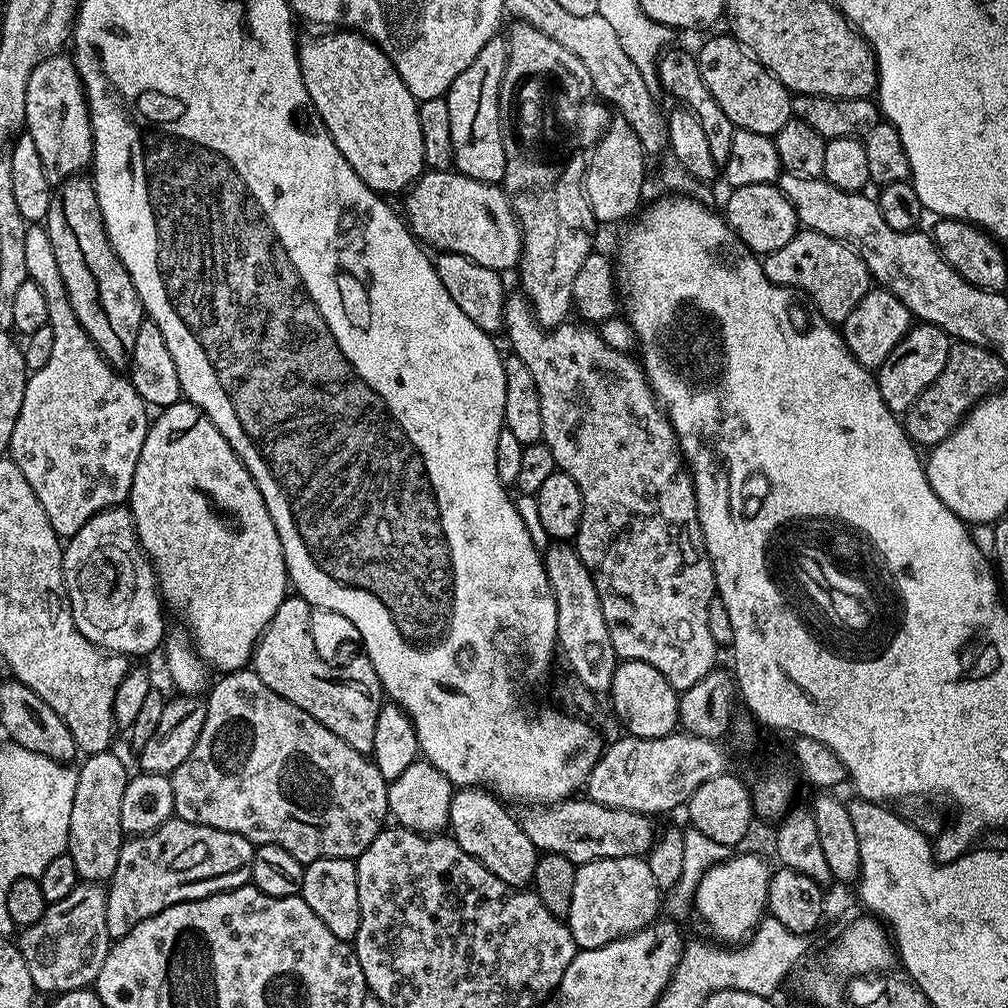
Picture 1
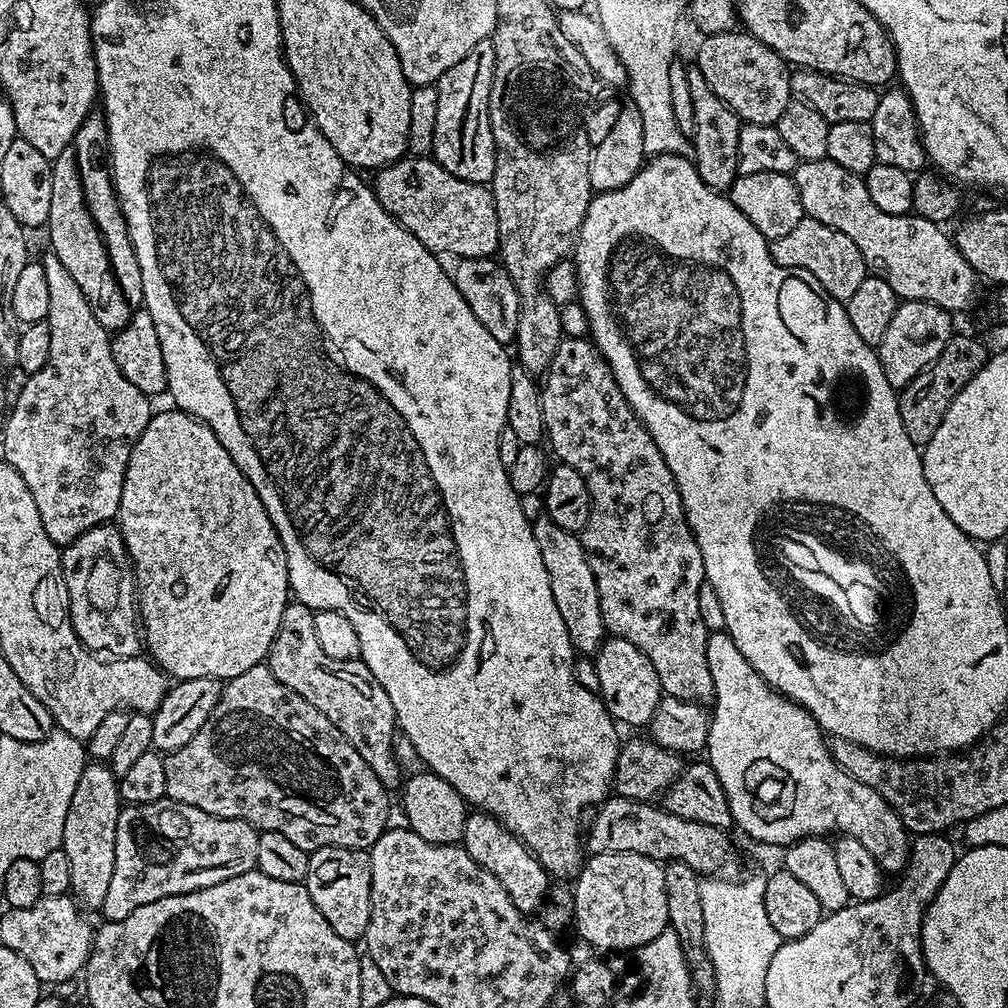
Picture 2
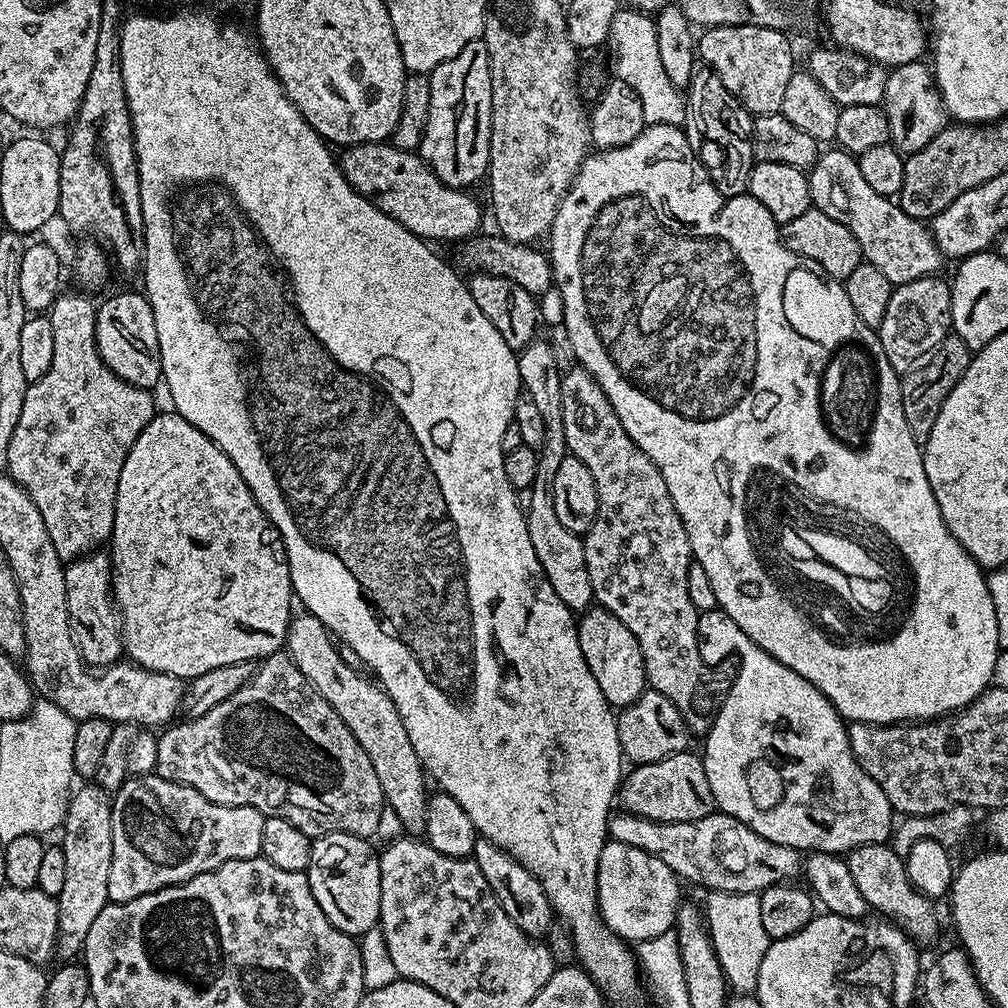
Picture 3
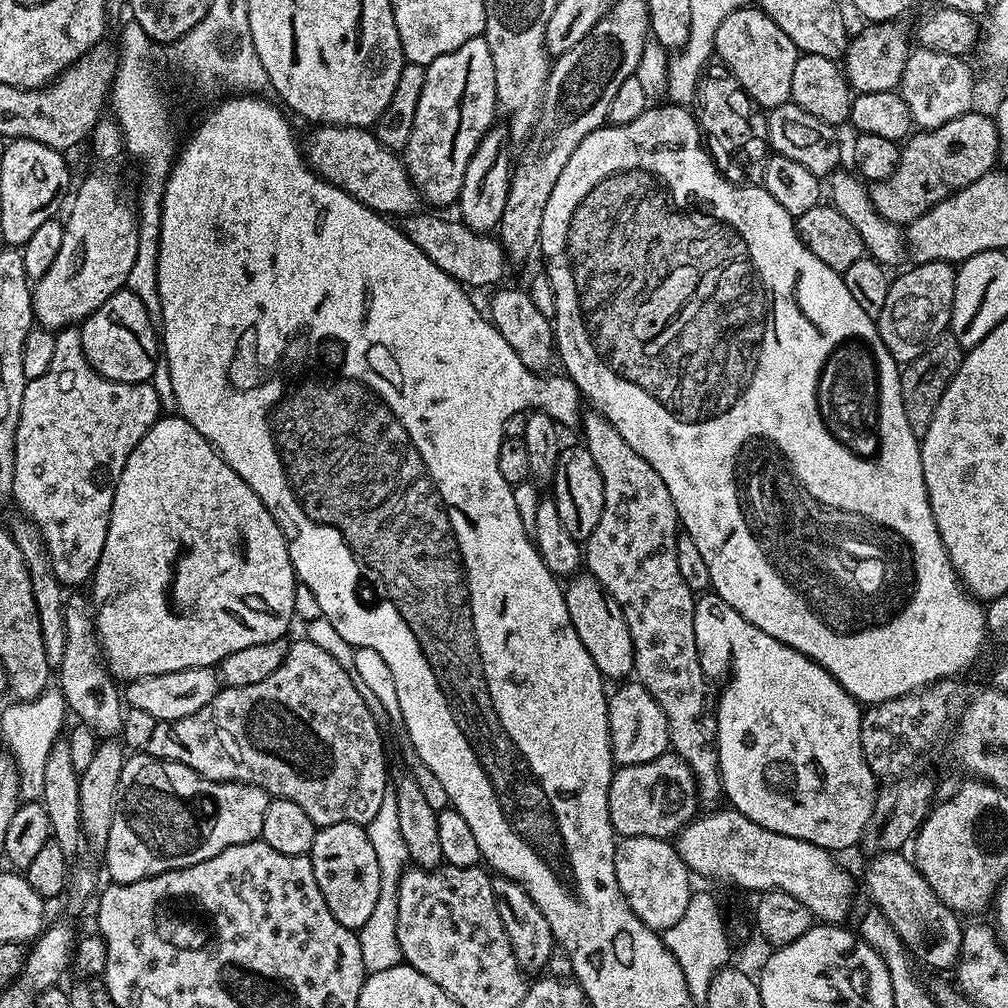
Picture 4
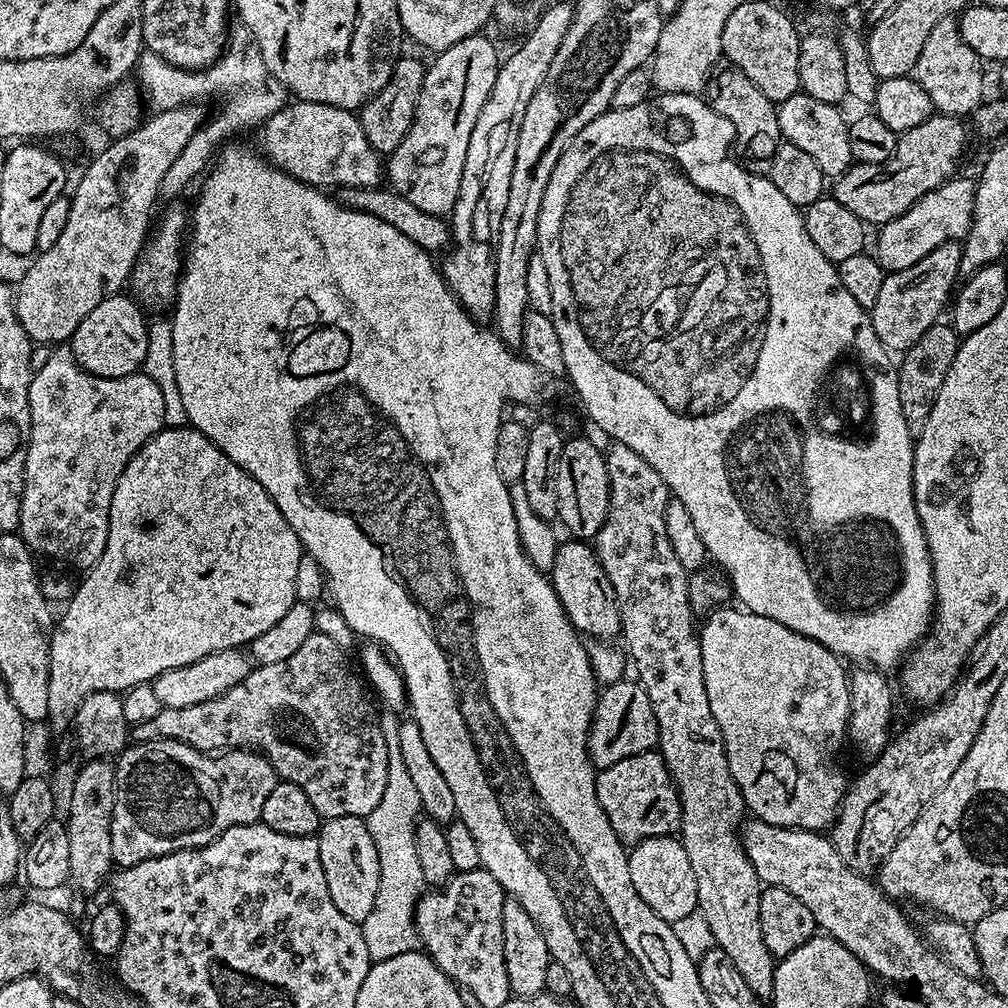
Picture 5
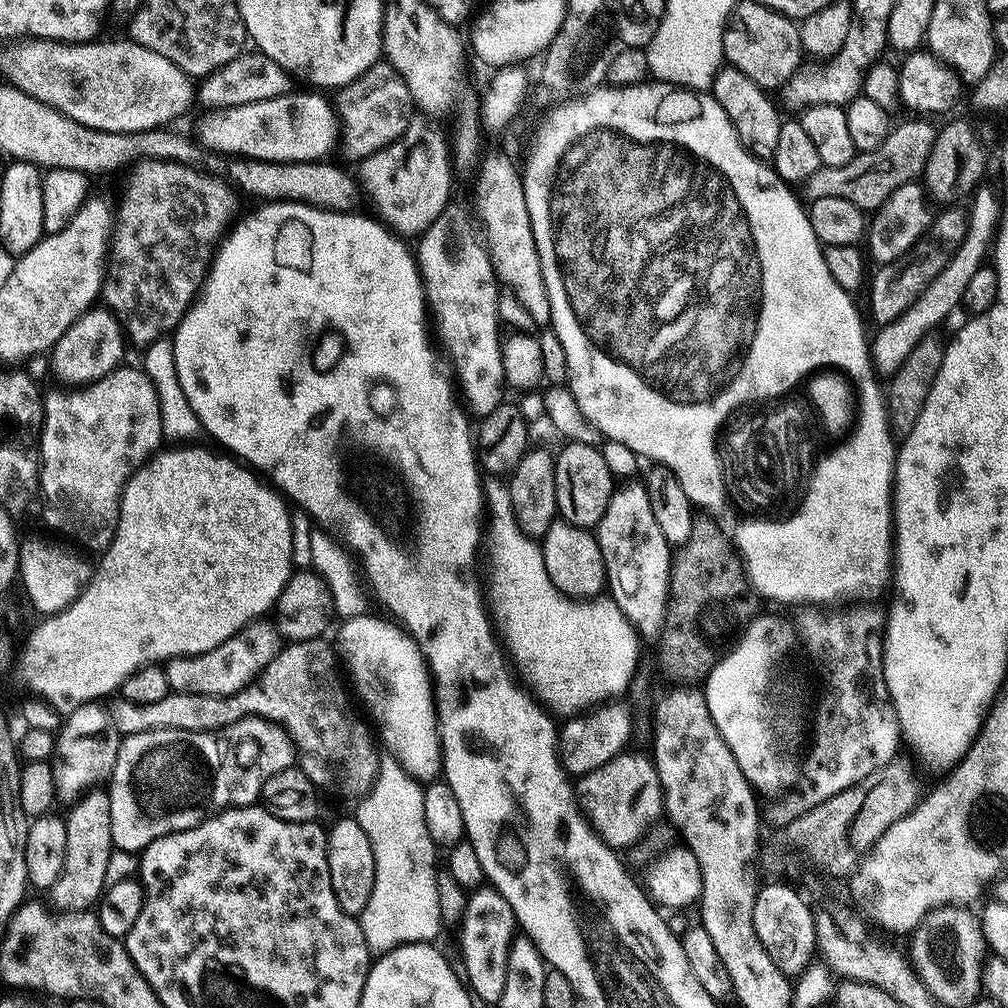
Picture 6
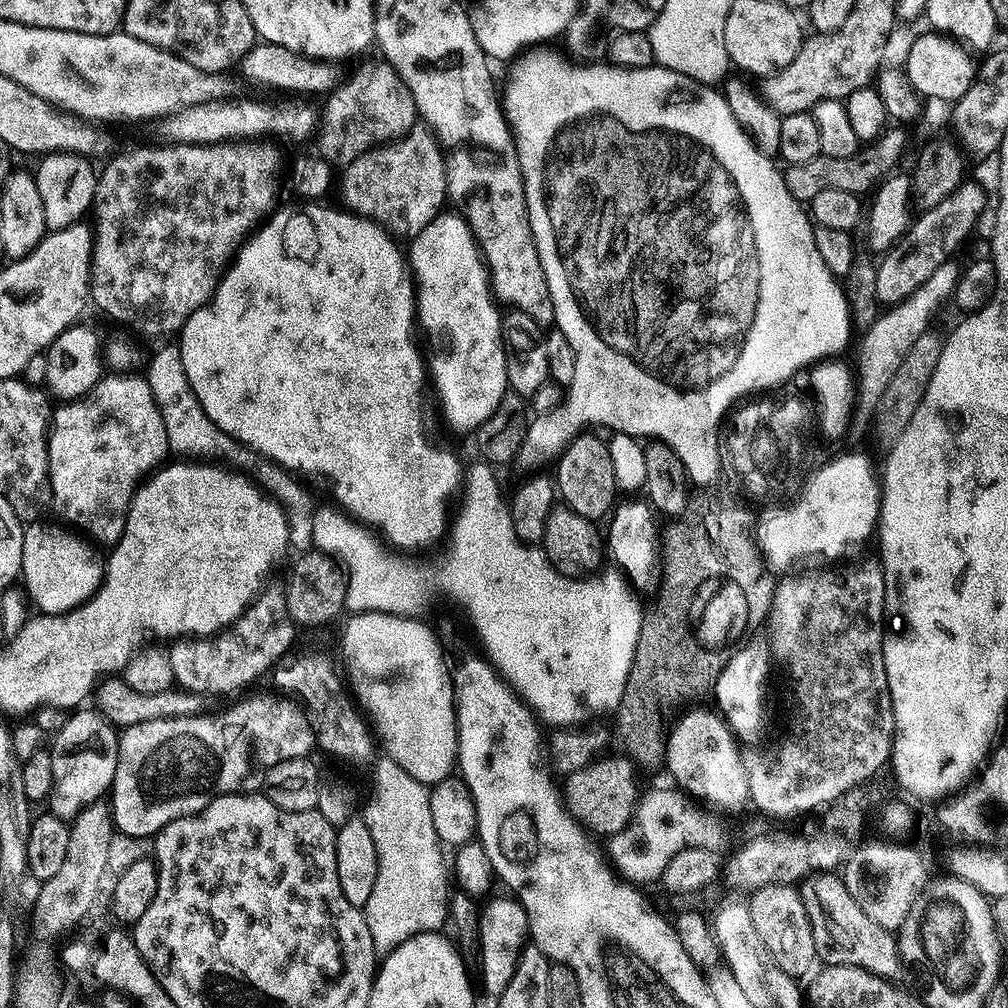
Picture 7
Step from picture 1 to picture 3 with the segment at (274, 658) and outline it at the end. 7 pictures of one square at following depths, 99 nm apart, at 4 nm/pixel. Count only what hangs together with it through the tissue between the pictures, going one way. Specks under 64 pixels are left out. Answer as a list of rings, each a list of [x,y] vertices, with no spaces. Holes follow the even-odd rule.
[[[296,614],[289,620],[286,654],[316,687],[318,694],[334,706],[338,718],[342,718],[350,734],[358,738],[358,746],[366,750],[374,765],[374,774],[378,774],[378,783],[382,785],[387,811],[396,815],[397,822],[408,831],[405,833],[409,837],[423,837],[430,795],[429,789],[424,789],[426,773],[418,754],[414,754],[414,746],[410,746],[410,734],[406,734],[406,726],[402,726],[402,718],[394,702],[375,679],[369,678],[360,668],[351,668],[341,658],[332,633],[316,616]]]

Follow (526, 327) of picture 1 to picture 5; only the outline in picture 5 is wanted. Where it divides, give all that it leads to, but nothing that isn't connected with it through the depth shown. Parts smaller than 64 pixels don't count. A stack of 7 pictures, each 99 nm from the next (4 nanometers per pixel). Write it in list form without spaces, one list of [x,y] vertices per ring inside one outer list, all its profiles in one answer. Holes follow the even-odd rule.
[[[613,443],[606,453],[606,459],[612,489],[608,517],[594,538],[596,557],[600,559],[602,570],[606,570],[614,586],[620,611],[622,641],[625,644],[623,647],[631,667],[632,664],[636,667],[635,679],[646,690],[650,706],[654,706],[654,718],[658,722],[658,751],[680,795],[678,839],[684,845],[686,858],[690,858],[690,866],[694,866],[698,911],[710,926],[715,947],[726,950],[746,986],[750,986],[756,996],[768,998],[772,995],[777,961],[770,950],[766,950],[766,942],[762,942],[762,922],[758,922],[762,885],[754,866],[750,866],[750,858],[746,858],[744,853],[740,833],[746,816],[744,799],[738,790],[738,782],[734,782],[730,774],[722,730],[710,710],[710,698],[706,694],[700,638],[697,625],[692,625],[694,613],[688,601],[689,573],[685,572],[682,562],[678,562],[670,547],[670,538],[666,538],[664,511],[670,493],[658,470],[654,470],[646,458],[630,450],[630,446]]]

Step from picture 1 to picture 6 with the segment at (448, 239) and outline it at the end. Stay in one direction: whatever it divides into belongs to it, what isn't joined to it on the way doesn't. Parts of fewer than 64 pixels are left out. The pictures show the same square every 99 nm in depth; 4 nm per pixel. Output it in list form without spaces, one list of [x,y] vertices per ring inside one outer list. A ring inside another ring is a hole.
[[[293,90],[287,92],[284,96],[278,98],[266,98],[262,102],[250,102],[246,106],[234,106],[233,108],[224,108],[221,110],[211,111],[206,120],[200,124],[200,138],[199,143],[210,152],[220,153],[225,158],[243,158],[246,160],[263,160],[266,163],[314,163],[316,161],[327,161],[332,151],[337,150],[338,145],[342,140],[342,131],[340,129],[340,117],[336,115],[336,110],[331,99],[328,100],[327,95],[321,94],[316,90],[304,90],[308,92],[299,92]]]

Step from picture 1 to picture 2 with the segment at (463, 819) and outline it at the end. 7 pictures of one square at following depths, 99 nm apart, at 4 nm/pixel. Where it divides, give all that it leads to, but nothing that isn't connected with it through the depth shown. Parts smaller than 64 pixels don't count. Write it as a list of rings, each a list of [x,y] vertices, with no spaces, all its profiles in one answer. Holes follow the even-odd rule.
[[[469,811],[462,846],[466,854],[470,854],[470,858],[474,858],[478,866],[482,866],[482,870],[490,870],[490,874],[494,874],[494,878],[502,882],[502,890],[510,894],[510,902],[514,902],[518,910],[526,914],[536,914],[544,907],[550,883],[547,870],[538,862],[535,854],[489,812]]]

